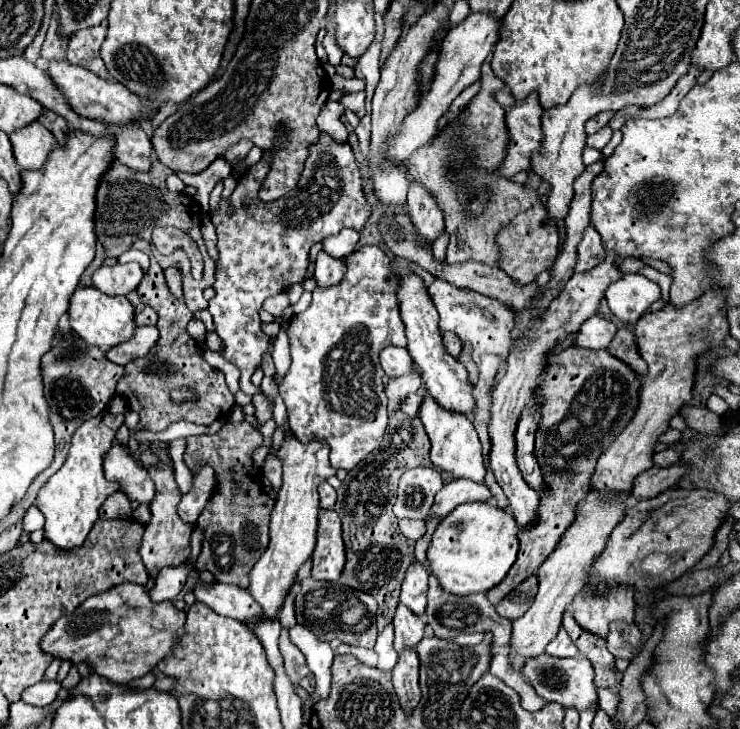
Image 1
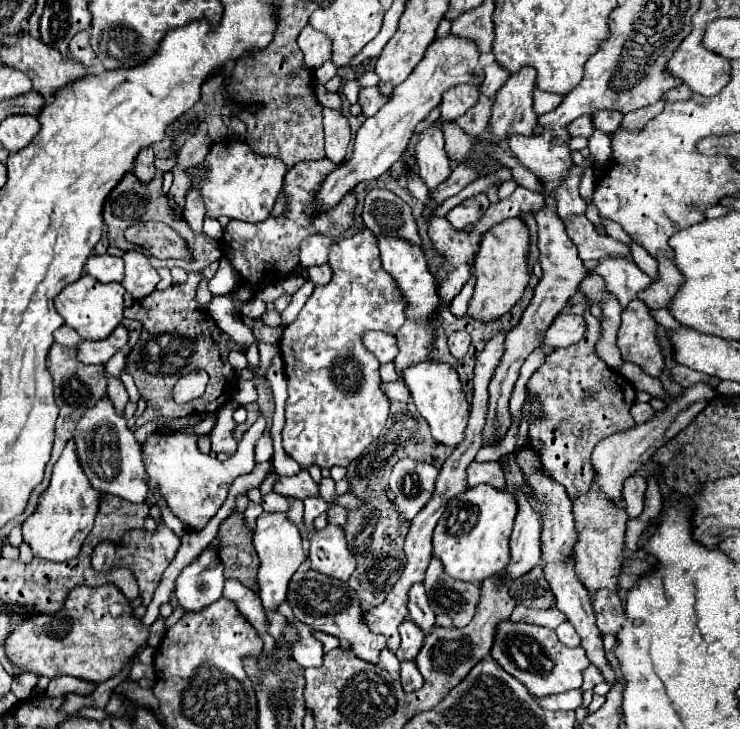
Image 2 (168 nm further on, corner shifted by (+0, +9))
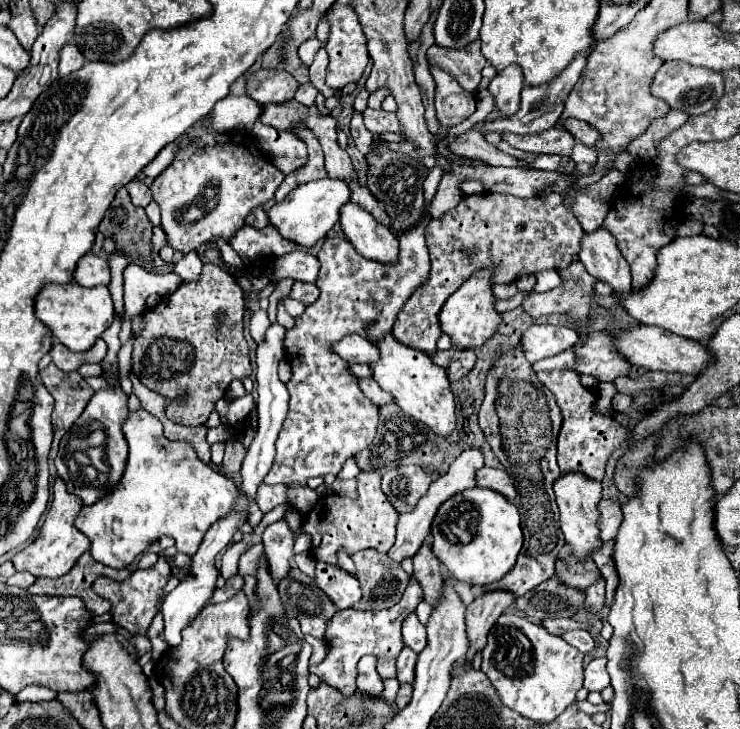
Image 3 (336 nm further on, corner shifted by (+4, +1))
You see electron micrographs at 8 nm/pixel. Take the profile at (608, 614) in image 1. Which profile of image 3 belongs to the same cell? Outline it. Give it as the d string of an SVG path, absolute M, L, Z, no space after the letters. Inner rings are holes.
M566 473L554 483L554 493L556 501L560 507L560 529L566 537L566 543L572 551L572 555L578 561L586 561L598 551L604 541L600 541L600 511L598 511L598 501L602 499L602 485L594 479L588 479L582 473Z

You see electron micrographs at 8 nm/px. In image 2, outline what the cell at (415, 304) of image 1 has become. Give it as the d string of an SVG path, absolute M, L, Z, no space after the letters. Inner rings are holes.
M376 235L376 245L380 249L382 267L396 279L402 295L408 301L406 315L410 319L432 319L436 313L436 307L438 307L438 295L436 295L436 281L434 281L432 273L428 271L424 251L418 245L412 245L404 239L386 237L386 235Z

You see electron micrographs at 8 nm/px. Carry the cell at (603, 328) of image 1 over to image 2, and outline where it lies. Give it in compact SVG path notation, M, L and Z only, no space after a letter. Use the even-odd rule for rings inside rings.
M560 313L550 329L544 333L544 347L550 349L560 349L560 347L570 347L574 343L578 343L584 335L586 323L582 315L572 315L572 313Z

